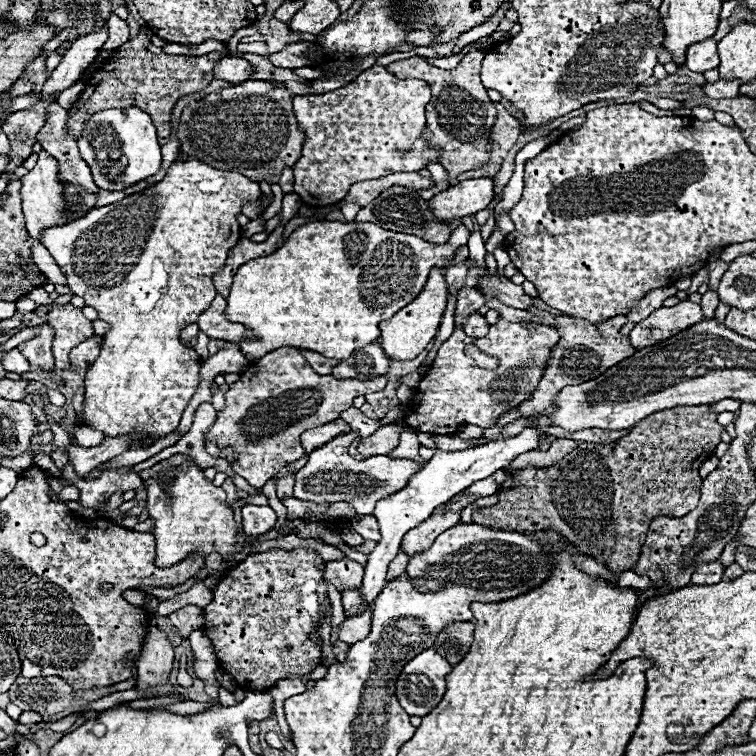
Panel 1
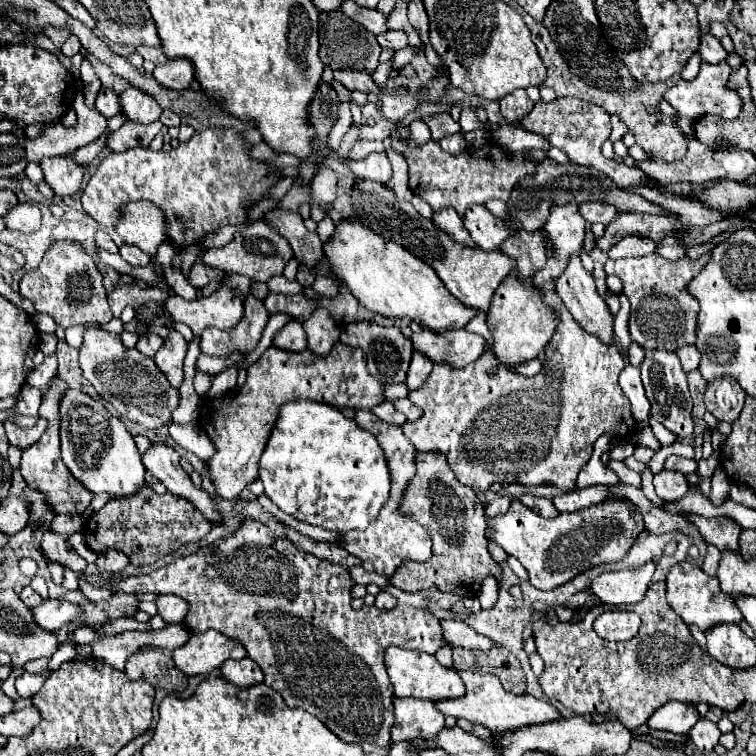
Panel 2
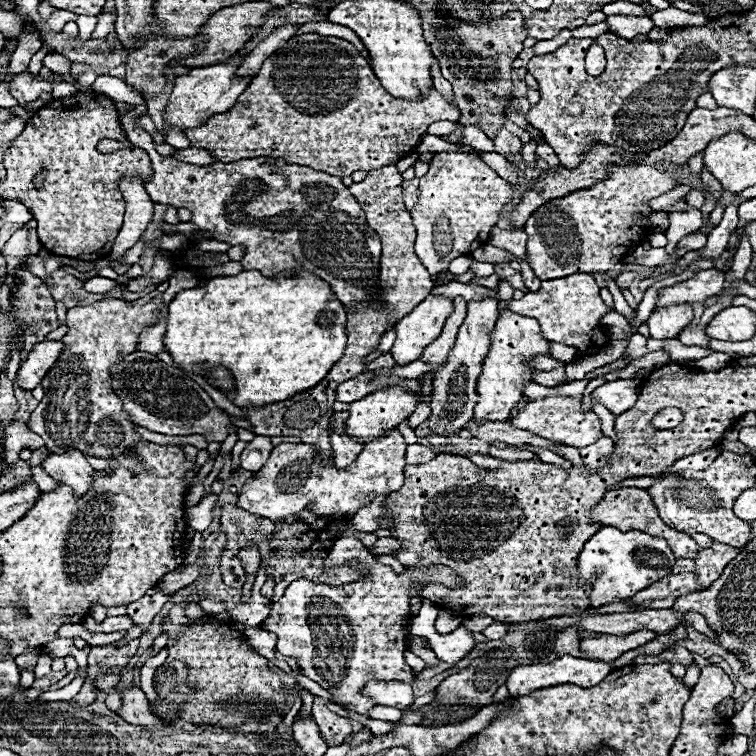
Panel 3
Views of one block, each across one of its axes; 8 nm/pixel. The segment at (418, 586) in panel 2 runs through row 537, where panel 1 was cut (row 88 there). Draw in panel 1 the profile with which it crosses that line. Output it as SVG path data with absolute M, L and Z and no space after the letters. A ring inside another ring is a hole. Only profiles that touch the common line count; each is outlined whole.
M472 50L468 52L458 68L454 70L440 70L426 62L422 56L412 56L406 60L398 60L386 66L390 74L396 78L418 78L430 84L432 88L432 98L426 106L426 130L424 138L442 150L440 164L448 170L448 178L456 178L458 174L478 168L488 162L490 158L490 144L488 144L488 134L490 128L496 120L496 108L494 102L488 98L486 88L482 86L480 80L480 66L482 66L484 52Z

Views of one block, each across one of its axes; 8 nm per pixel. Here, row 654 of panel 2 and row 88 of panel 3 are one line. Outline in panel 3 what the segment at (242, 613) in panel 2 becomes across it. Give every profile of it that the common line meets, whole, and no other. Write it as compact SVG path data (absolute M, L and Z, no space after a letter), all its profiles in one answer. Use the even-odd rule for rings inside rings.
M302 34L302 36L294 36L288 40L286 46L282 46L276 54L272 54L262 70L258 72L258 76L250 82L250 86L238 96L236 104L224 112L224 114L216 114L212 116L210 120L206 120L204 126L200 128L192 128L192 130L186 130L184 134L188 136L188 140L192 142L194 148L204 148L208 150L216 160L220 162L236 162L236 160L242 160L242 158L260 158L260 156L278 156L286 162L292 162L292 164L300 164L300 166L308 166L308 168L314 168L318 172L328 172L328 174L334 174L334 176L350 176L352 172L356 170L376 170L380 166L390 166L390 164L396 164L400 158L412 154L416 150L416 146L420 144L420 140L428 134L428 126L438 122L438 120L452 120L456 122L460 118L458 110L454 106L450 106L436 90L430 90L430 94L424 98L424 100L402 100L402 98L394 98L390 96L378 82L376 74L372 72L372 66L368 64L368 60L356 50L356 46L352 46L350 42L342 40L342 38L334 38L334 36L318 36L318 34Z

